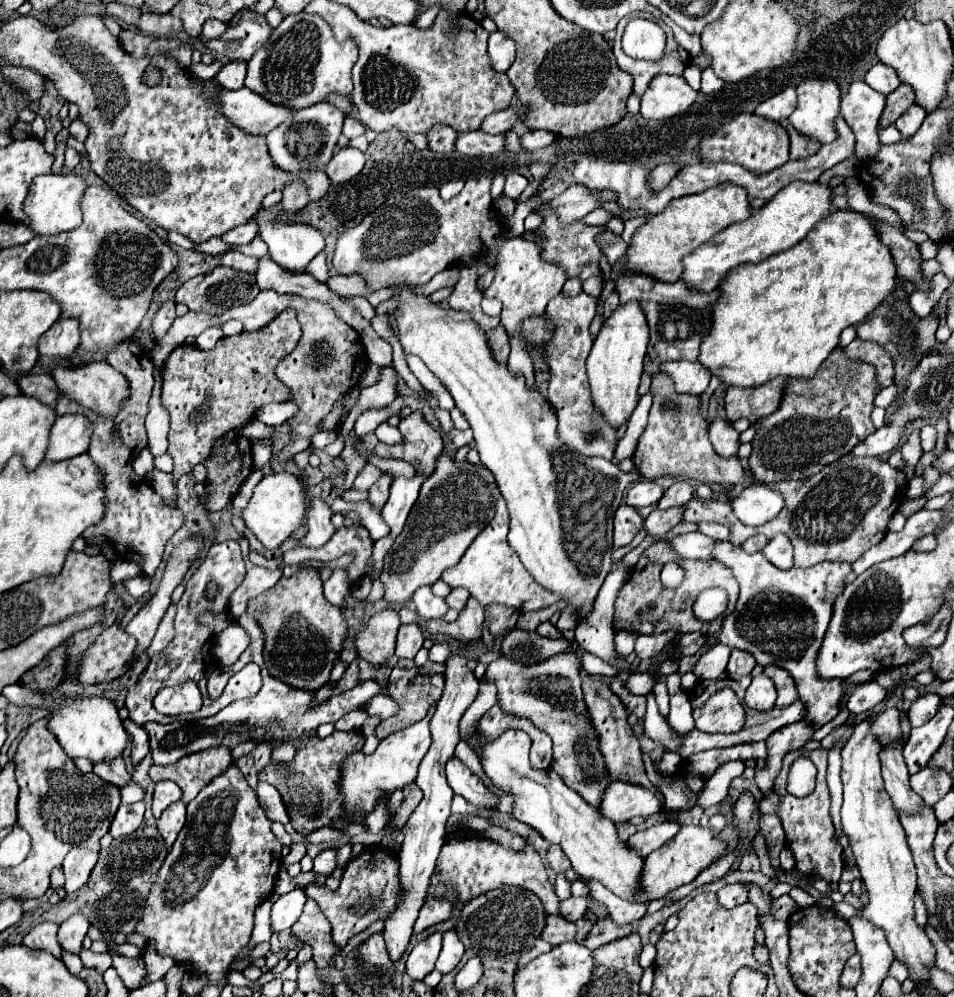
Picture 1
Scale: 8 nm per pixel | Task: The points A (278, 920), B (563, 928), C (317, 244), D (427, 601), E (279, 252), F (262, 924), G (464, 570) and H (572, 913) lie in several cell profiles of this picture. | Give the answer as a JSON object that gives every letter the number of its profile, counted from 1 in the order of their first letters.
{"A":1,"B":2,"C":3,"D":4,"E":3,"F":5,"G":6,"H":7}

